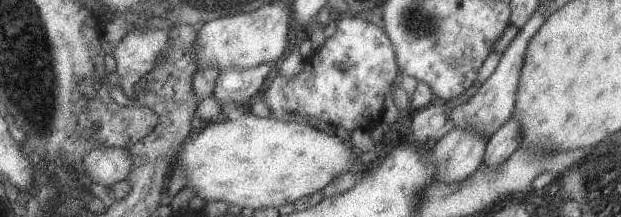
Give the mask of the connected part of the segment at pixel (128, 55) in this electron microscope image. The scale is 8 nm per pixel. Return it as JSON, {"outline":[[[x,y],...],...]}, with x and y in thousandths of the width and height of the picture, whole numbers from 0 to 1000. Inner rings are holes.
{"outline":[[[206,138],[203,166],[180,221],[190,378],[203,442],[214,438],[214,392],[229,341],[253,295],[271,180],[269,138]]]}

